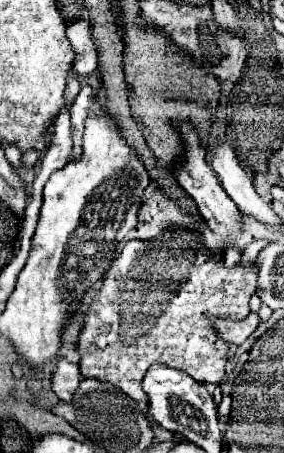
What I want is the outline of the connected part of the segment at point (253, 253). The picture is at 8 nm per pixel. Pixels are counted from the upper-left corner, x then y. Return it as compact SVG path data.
M258 240L249 244L243 251L240 263L243 263L243 267L248 267L255 262L258 254L262 249L267 246L268 242L266 240Z

